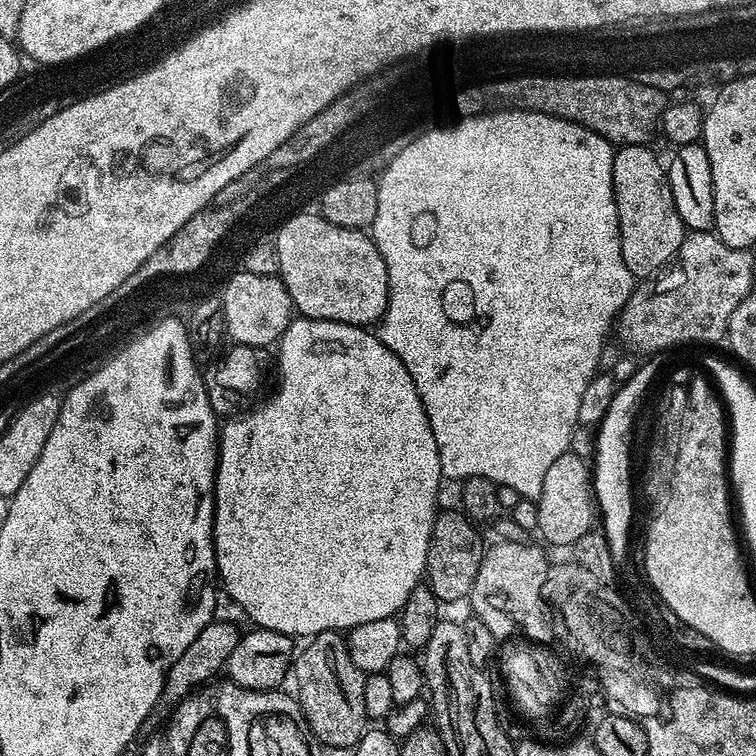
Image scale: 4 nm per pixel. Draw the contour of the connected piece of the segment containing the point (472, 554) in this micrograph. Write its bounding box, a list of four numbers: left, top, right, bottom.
[426,511,486,602]

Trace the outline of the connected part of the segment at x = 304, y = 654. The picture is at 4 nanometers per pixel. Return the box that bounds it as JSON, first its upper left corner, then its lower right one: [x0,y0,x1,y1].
[294,631,370,750]

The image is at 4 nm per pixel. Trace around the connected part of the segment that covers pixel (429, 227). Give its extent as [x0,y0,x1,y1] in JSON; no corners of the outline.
[370,110,634,498]

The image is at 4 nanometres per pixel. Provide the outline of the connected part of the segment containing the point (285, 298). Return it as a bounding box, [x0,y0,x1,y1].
[219,273,294,350]

